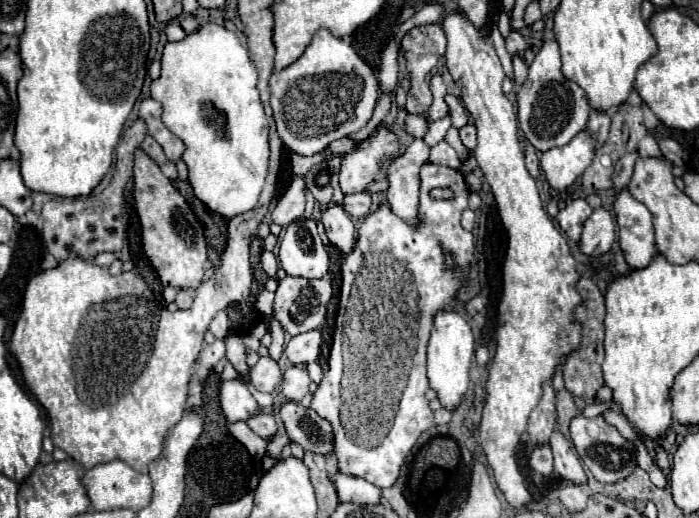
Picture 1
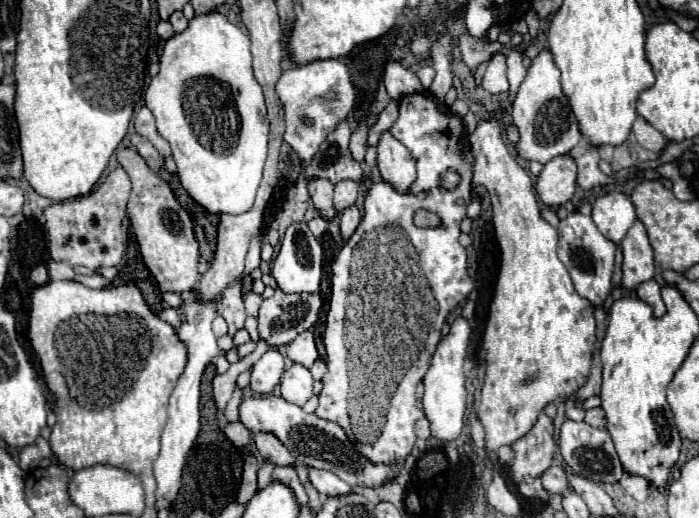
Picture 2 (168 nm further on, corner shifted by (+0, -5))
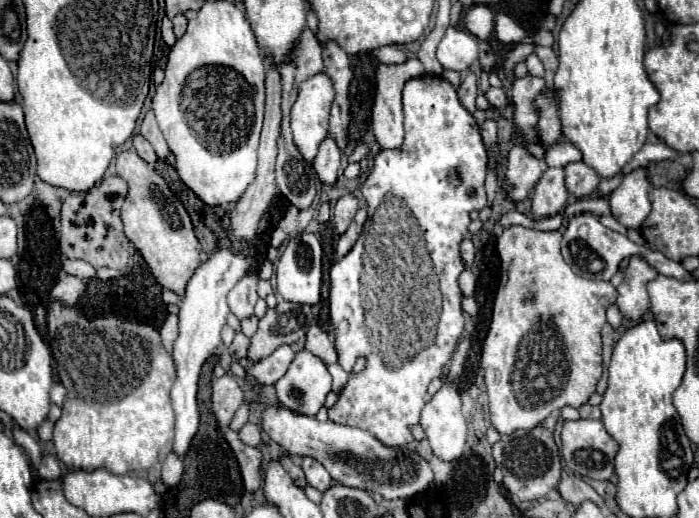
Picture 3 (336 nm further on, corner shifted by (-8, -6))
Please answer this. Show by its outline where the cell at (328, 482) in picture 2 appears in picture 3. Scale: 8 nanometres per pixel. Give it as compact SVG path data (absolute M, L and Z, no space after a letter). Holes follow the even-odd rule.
M305 456L305 458L301 460L301 468L303 468L303 472L305 472L305 478L307 478L307 484L309 484L309 486L325 492L325 490L333 484L329 472L327 472L327 470L323 468L323 464L319 464L315 458Z

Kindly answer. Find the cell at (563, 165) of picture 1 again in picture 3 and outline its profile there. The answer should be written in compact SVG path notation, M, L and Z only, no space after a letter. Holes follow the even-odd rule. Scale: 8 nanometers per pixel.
M547 168L539 182L533 188L531 196L531 214L535 218L555 216L565 208L569 192L565 188L565 170L563 168Z

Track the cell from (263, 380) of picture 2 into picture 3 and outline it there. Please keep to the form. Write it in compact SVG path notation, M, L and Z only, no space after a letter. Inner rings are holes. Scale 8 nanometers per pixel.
M283 344L269 358L253 364L247 372L251 376L255 376L263 386L273 386L287 372L293 356L295 356L295 352L291 350L291 346Z

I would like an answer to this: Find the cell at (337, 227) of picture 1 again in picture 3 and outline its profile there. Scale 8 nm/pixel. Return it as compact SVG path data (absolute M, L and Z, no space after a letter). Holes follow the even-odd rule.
M329 134L319 144L319 152L317 152L315 160L313 160L313 168L317 170L323 184L333 184L337 180L337 176L339 176L341 150L339 150L337 142Z

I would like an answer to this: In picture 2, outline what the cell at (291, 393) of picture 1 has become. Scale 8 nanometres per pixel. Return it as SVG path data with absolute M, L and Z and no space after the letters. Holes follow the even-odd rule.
M293 363L281 377L281 397L293 405L303 407L313 395L313 377L307 367Z

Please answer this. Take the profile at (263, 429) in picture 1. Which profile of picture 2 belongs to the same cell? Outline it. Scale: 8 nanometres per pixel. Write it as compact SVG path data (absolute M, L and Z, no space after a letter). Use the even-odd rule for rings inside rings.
M255 433L255 447L263 459L273 461L275 465L295 465L293 455L271 433Z

